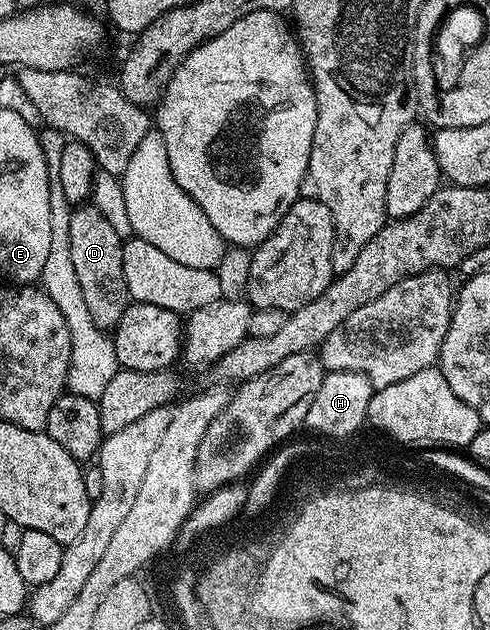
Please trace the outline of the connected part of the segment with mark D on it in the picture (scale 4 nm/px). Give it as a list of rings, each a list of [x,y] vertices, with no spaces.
[[[93,205],[73,208],[68,230],[72,266],[80,283],[80,293],[84,293],[84,305],[92,321],[96,321],[96,325],[103,329],[113,329],[120,317],[124,317],[124,309],[132,302],[124,281],[123,242],[124,239],[112,229],[111,222]]]

